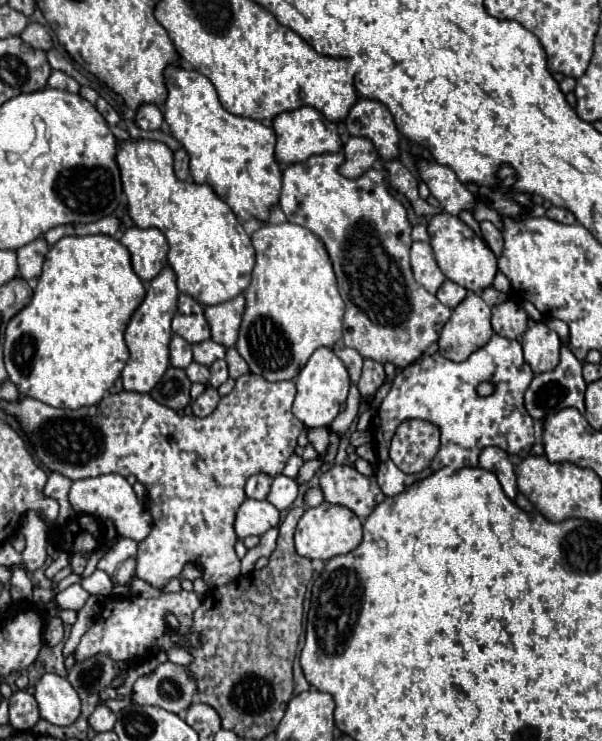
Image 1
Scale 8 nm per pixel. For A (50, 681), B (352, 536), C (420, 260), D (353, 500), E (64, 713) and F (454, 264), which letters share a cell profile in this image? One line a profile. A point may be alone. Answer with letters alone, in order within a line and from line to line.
A E
B
C
D
F

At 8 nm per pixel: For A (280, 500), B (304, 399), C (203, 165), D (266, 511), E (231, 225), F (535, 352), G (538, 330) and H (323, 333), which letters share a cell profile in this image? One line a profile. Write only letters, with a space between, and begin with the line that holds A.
A
B
C
D
E
F G
H

